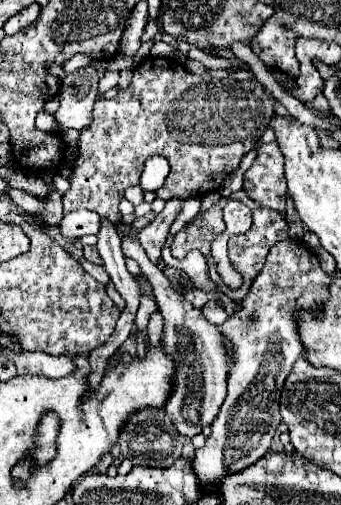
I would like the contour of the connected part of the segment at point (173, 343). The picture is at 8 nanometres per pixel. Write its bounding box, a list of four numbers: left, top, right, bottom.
[122,236,230,438]

